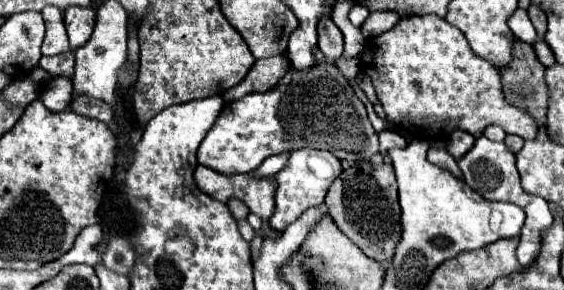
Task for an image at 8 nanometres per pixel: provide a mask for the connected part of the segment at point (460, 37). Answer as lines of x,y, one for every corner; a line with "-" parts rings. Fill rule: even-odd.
404,17
390,31
368,39
360,61
364,73
372,79
388,121
416,135
416,139
434,137
442,141
454,129
464,129
478,137
488,125
498,125
522,139
538,135
536,119
506,101
500,71
476,57
464,33
442,17

